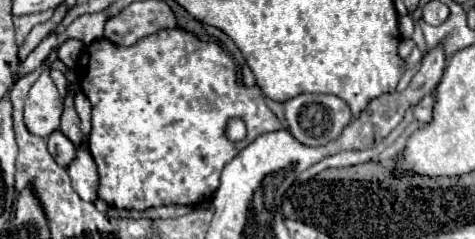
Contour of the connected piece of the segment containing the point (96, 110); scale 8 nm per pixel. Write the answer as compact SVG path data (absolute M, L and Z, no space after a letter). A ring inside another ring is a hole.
M162 29L158 33L152 33L140 41L136 41L134 45L130 47L122 47L122 45L116 45L108 39L96 39L92 41L88 47L84 47L80 59L78 59L78 67L76 67L76 73L78 73L78 85L80 85L80 91L88 97L88 101L92 103L92 133L90 133L90 153L98 165L98 173L100 173L100 189L98 189L98 197L102 201L106 201L108 205L112 207L118 207L118 209L148 209L148 207L162 207L162 205L198 205L202 201L208 201L214 197L216 189L218 189L218 179L220 179L220 171L224 169L226 163L230 163L236 153L240 153L246 145L250 145L258 135L264 135L268 131L278 131L282 129L282 123L280 119L268 109L266 101L264 101L264 95L260 91L260 87L246 87L246 85L240 85L238 83L238 77L236 77L236 63L232 59L232 55L222 49L220 43L216 41L200 41L196 35L184 31L184 29ZM232 117L238 117L246 123L246 137L244 141L230 141L228 135L226 135L226 123L228 119Z

